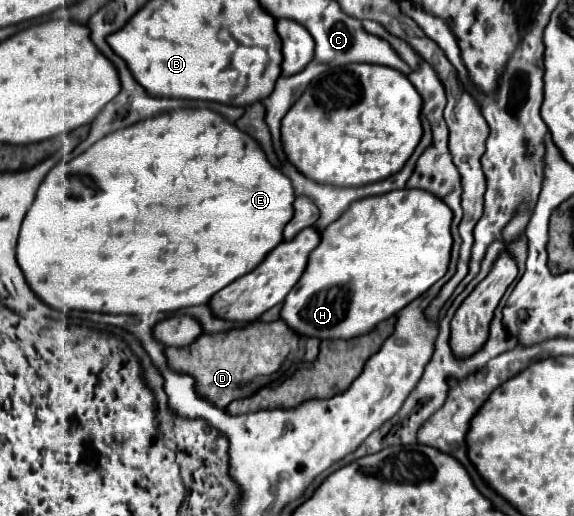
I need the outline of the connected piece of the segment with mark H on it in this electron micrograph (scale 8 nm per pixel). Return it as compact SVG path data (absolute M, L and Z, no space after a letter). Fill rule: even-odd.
M398 189L358 199L322 231L322 241L312 251L300 285L296 285L296 289L288 293L288 301L284 301L282 319L296 329L296 333L318 339L352 339L372 331L380 321L404 309L446 275L452 251L450 223L452 209L430 191Z

